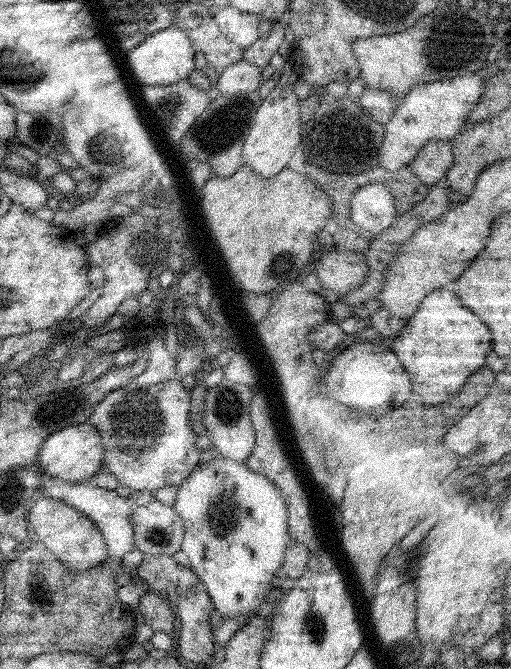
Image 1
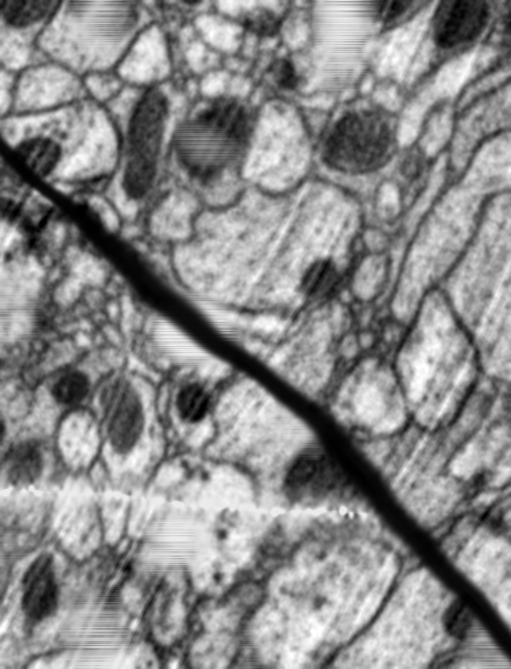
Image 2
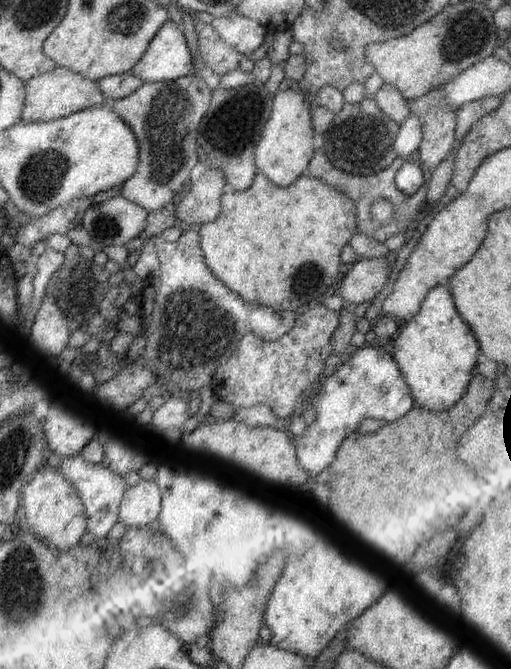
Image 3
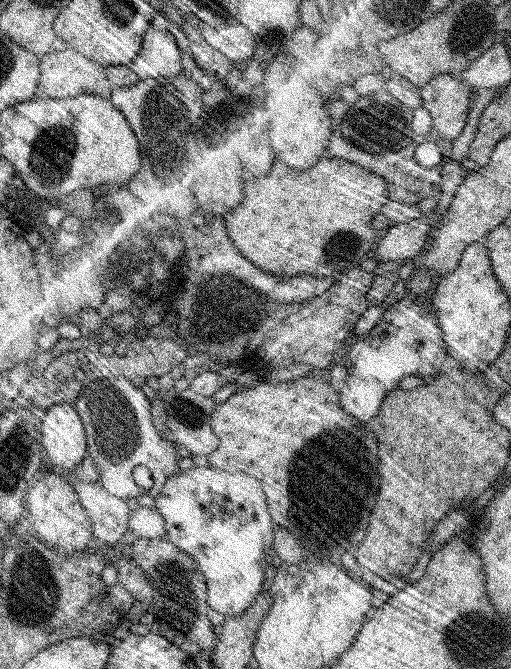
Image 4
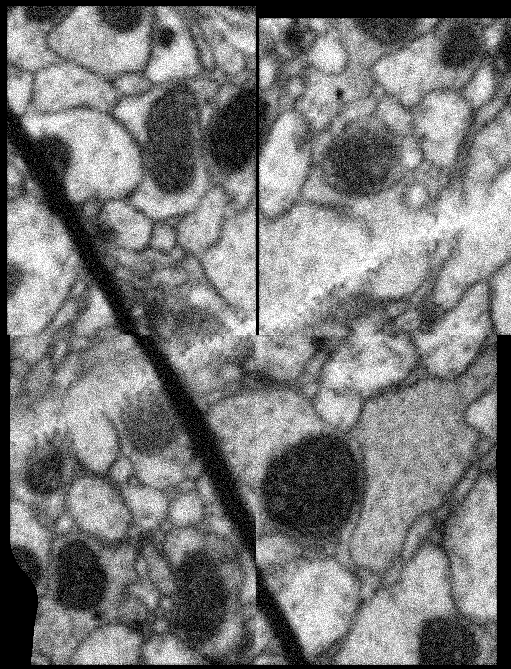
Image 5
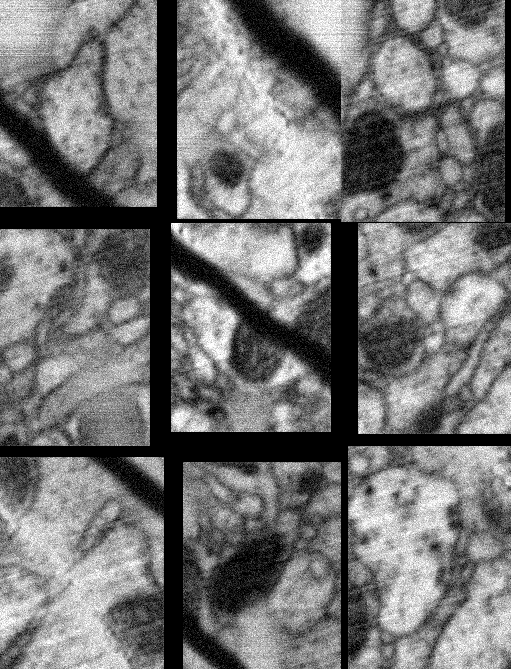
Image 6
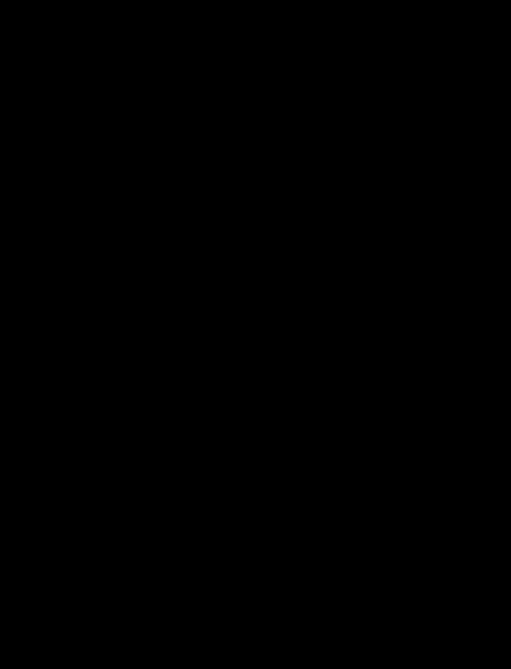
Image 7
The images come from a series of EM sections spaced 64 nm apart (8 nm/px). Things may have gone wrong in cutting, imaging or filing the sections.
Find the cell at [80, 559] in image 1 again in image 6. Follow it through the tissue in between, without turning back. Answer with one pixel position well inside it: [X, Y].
[399, 69]

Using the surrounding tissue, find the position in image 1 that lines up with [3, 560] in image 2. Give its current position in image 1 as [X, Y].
[0, 564]

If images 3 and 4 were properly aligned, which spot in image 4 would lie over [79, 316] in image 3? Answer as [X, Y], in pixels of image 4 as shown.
[109, 277]

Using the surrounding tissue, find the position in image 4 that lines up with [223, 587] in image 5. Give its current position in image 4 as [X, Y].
[198, 592]

